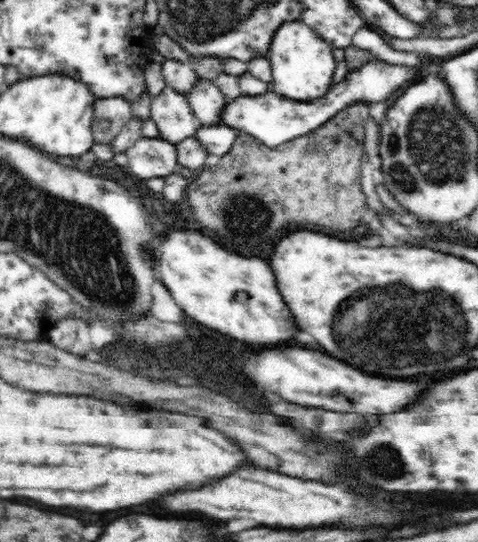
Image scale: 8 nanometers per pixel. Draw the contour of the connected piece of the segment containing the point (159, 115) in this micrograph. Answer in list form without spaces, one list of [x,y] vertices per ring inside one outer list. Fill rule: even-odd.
[[[168,85],[152,99],[150,104],[150,119],[159,129],[159,138],[174,145],[179,140],[193,137],[197,132],[193,116],[194,112],[187,96],[175,92]]]

